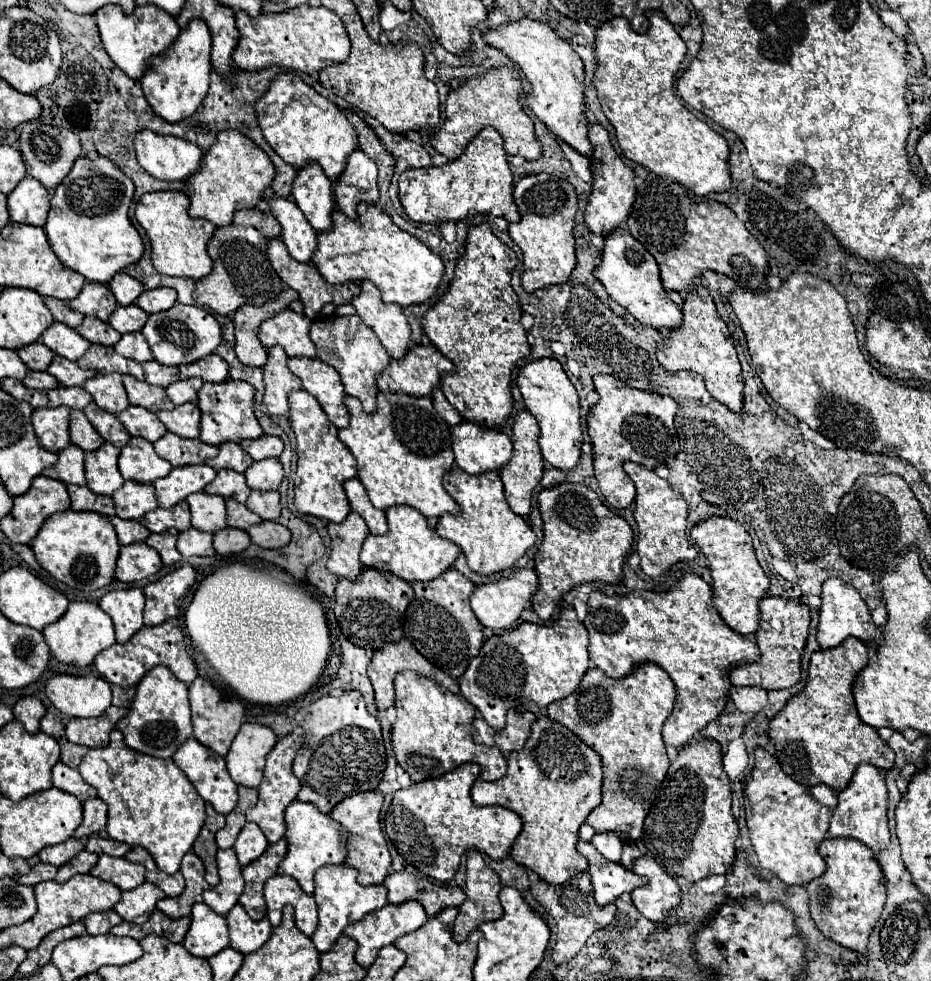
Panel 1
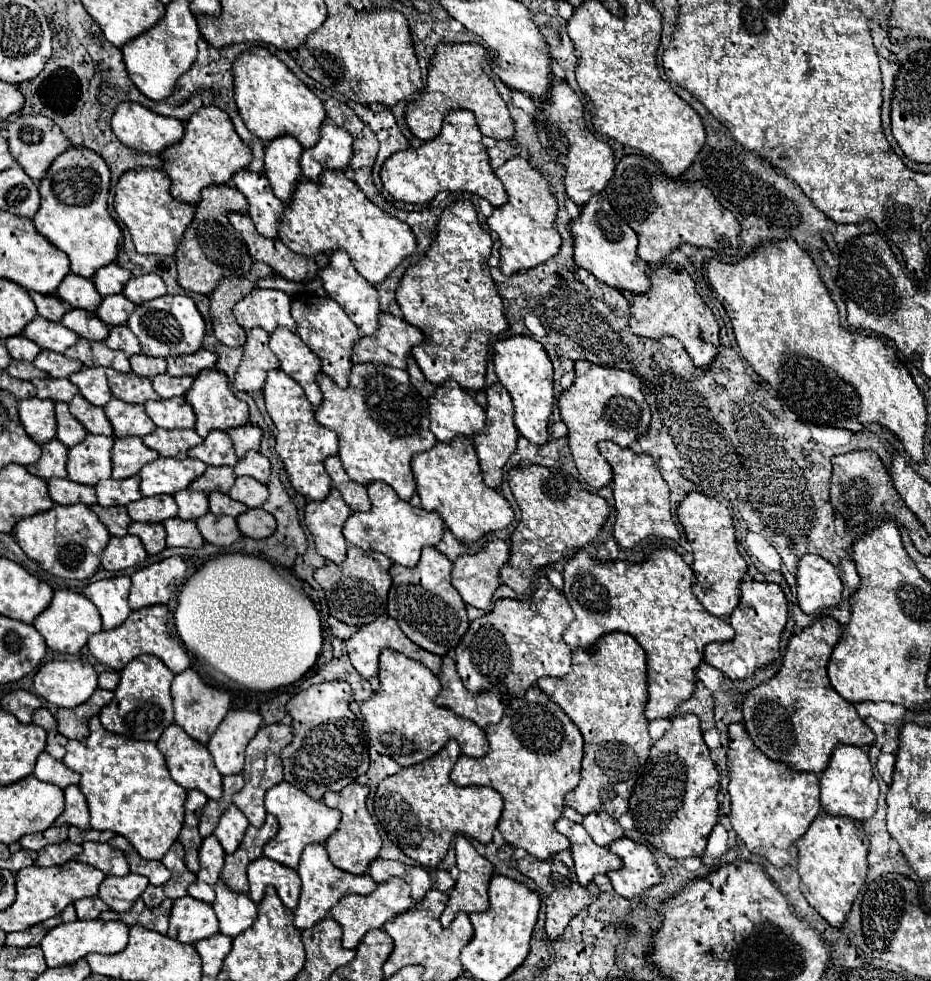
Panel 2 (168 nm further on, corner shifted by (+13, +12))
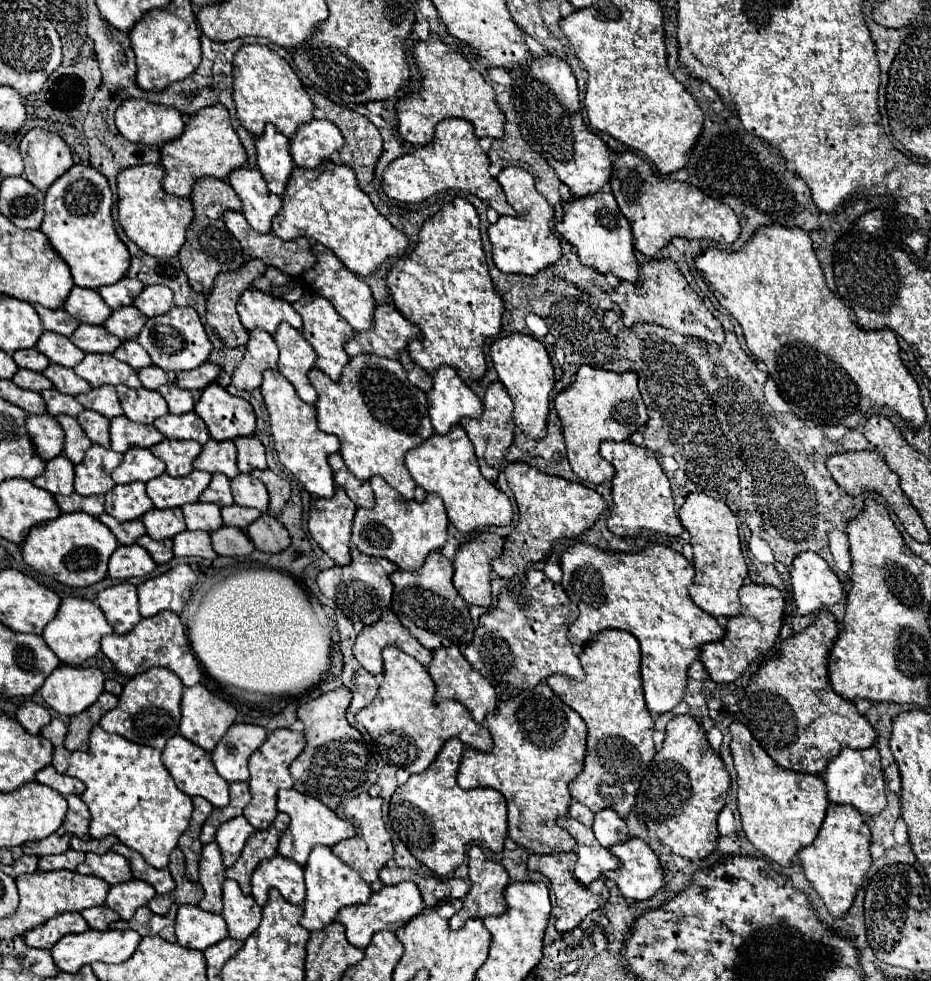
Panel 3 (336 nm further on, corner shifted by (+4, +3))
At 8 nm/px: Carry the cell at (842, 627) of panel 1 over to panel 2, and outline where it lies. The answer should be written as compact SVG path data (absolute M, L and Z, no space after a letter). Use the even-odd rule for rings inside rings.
M805 554L797 566L797 604L805 614L839 606L843 584L831 562L817 554Z

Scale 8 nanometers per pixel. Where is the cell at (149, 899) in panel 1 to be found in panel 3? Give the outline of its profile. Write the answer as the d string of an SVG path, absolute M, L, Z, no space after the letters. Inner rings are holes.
M132 879L128 883L110 887L106 905L110 909L114 909L122 919L132 919L136 909L146 905L154 895L156 895L156 891L152 889L152 885L148 885L146 881L140 881L140 879Z

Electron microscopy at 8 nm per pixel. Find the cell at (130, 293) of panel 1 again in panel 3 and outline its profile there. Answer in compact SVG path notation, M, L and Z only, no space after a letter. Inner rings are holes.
M122 277L118 283L114 285L106 285L100 287L98 293L102 295L102 299L108 303L110 309L116 309L120 305L132 305L134 299L142 293L144 283L138 279L130 279L130 277Z

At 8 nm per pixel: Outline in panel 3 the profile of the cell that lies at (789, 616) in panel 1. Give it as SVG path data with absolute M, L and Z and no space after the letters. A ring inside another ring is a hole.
M742 585L740 589L742 611L740 615L728 619L726 623L726 637L718 643L704 645L700 653L700 661L704 663L708 675L716 683L732 683L736 681L758 657L766 657L774 653L776 637L784 625L784 597L776 587L770 585Z

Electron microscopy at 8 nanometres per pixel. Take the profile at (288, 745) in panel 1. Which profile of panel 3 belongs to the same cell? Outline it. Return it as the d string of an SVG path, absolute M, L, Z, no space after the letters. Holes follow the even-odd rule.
M276 729L272 735L268 735L264 745L250 755L250 781L248 783L250 783L252 801L250 801L250 805L244 807L244 817L248 819L248 823L254 829L258 829L258 831L268 829L272 825L272 821L276 819L276 815L278 815L276 793L278 793L278 789L286 789L286 787L294 785L294 779L292 779L288 767L302 753L304 745L306 745L306 741L304 741L302 733L296 733L290 729Z

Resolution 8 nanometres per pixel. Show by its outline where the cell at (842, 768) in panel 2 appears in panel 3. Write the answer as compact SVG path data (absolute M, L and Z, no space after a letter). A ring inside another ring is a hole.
M870 747L866 751L842 749L840 755L828 763L824 771L824 781L828 789L828 799L834 805L852 805L864 817L874 817L876 813L882 813L886 807L886 785L876 747Z

